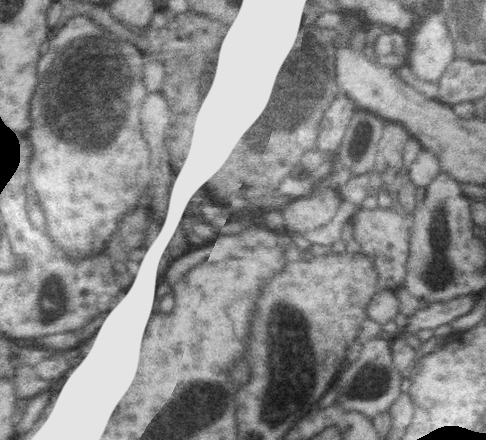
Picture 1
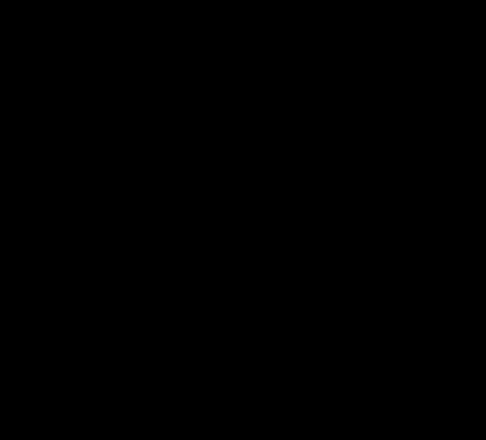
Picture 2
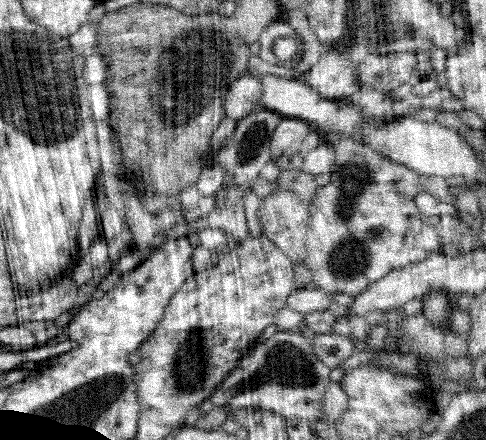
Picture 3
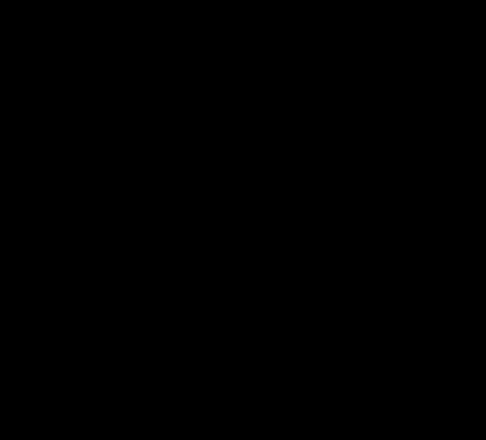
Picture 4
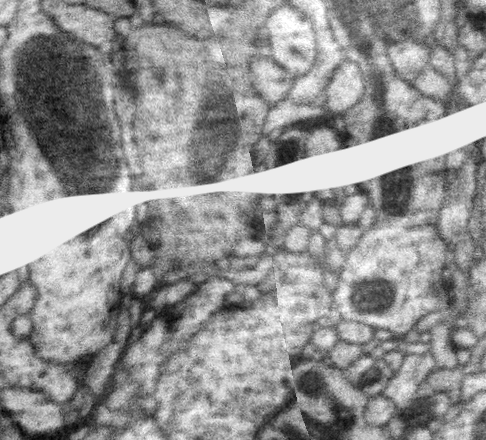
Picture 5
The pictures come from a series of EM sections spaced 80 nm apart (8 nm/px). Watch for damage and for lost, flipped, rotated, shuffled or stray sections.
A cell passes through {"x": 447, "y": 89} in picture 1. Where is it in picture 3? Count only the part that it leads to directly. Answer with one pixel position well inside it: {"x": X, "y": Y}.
{"x": 390, "y": 70}

